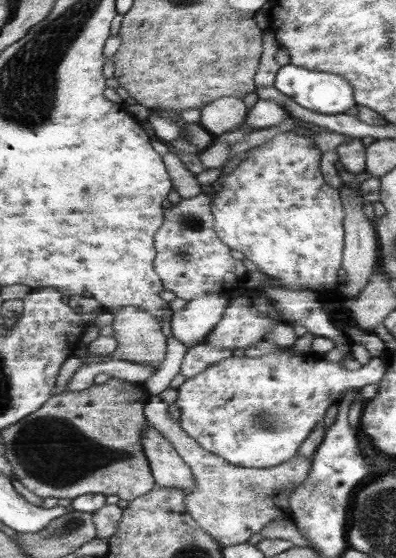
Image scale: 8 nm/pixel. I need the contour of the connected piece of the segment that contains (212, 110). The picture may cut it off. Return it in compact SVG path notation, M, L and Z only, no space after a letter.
M226 97L202 109L201 124L216 136L236 131L249 117L248 105L240 98Z

